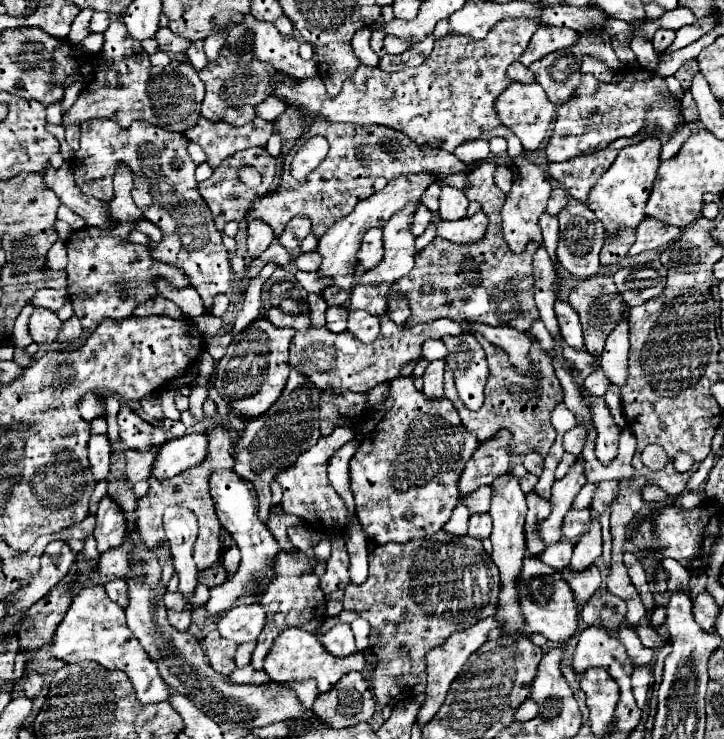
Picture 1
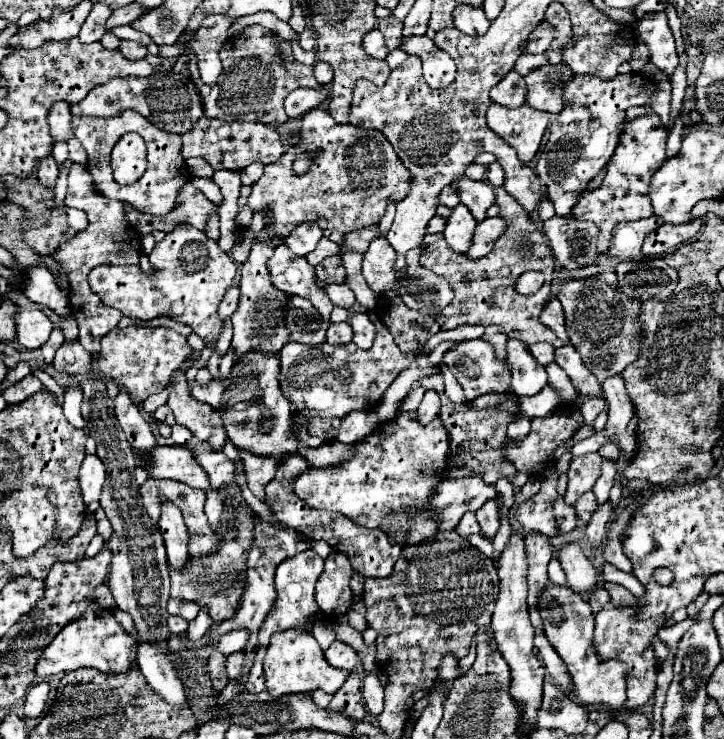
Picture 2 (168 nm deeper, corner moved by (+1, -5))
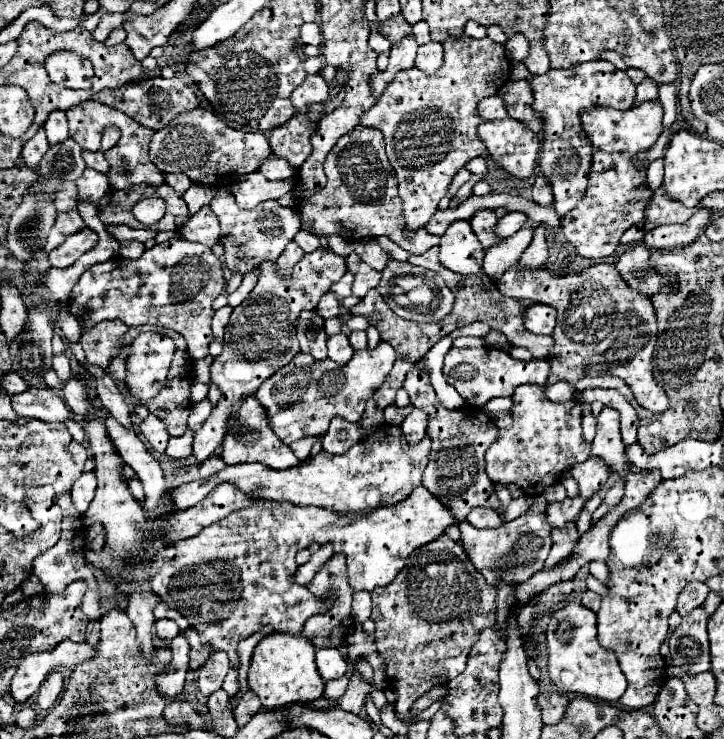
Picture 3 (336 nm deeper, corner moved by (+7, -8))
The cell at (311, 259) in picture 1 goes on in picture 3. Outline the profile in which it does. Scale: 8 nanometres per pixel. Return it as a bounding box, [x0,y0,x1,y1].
[331,273,353,299]

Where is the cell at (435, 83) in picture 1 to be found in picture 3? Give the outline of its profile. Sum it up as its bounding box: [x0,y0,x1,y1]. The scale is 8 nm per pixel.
[359,39,511,233]

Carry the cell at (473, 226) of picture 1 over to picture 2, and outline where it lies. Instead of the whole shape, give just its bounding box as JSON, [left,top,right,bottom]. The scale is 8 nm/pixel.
[467,218,507,258]

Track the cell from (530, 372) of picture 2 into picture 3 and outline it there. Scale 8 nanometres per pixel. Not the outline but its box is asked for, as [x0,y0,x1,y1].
[485,385,589,495]

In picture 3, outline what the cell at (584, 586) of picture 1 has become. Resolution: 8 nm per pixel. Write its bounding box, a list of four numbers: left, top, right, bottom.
[545,523,579,569]

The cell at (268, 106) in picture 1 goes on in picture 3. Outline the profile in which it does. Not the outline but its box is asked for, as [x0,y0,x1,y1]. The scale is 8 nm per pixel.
[291,75,329,111]

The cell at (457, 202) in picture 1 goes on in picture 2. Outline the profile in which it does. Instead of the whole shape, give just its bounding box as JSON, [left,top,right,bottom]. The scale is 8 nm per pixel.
[443,204,477,254]

